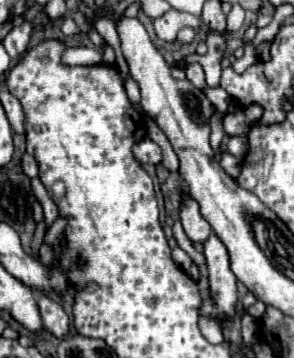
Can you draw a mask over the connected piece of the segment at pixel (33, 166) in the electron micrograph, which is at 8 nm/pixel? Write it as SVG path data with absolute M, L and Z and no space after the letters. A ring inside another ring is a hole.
M24 154L24 156L22 156L22 170L24 170L24 174L26 174L26 176L36 178L36 176L38 176L38 172L40 172L36 158L34 158L34 156L30 156L30 154Z

